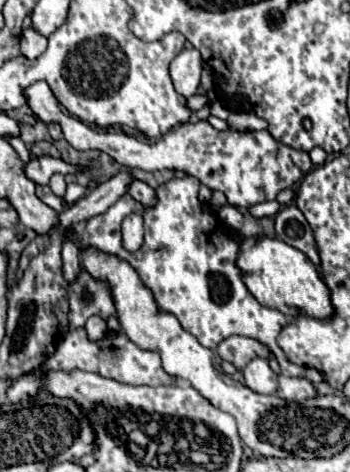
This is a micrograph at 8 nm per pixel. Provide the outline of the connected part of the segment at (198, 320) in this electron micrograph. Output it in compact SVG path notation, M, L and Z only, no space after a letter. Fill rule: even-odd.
M191 175L171 179L155 189L157 203L153 207L145 207L125 193L105 213L87 219L81 243L85 247L91 243L97 249L127 259L139 273L141 281L153 291L161 311L173 313L181 327L195 335L203 347L215 351L217 345L231 335L253 337L273 351L279 361L281 375L303 377L305 369L287 361L283 349L277 345L277 337L289 319L277 309L263 307L247 291L241 279L241 269L237 267L239 241L219 219L217 223L213 221L203 227L201 203L197 197L200 185L199 179ZM131 213L139 213L145 221L145 243L137 253L129 253L121 245L121 221ZM151 239L159 239L155 247L151 247Z

